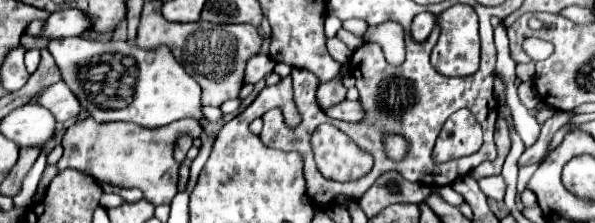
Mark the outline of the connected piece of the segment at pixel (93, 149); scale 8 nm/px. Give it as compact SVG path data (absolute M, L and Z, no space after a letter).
M86 117L66 129L62 139L64 155L56 163L56 167L58 171L76 169L82 175L112 183L120 189L136 187L152 205L170 203L178 193L180 164L174 159L174 143L178 135L198 137L198 123L174 121L162 129L142 129L134 123L98 123L94 117Z

